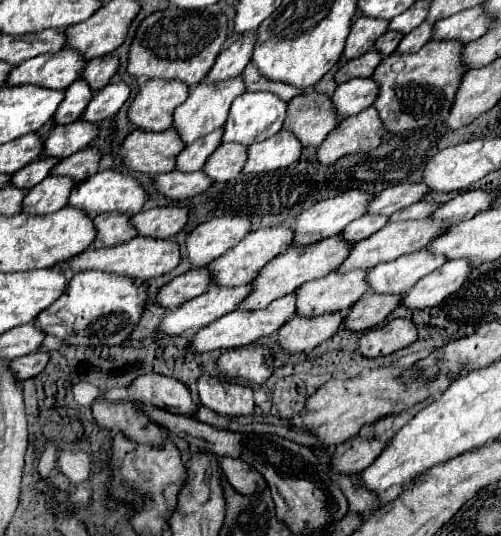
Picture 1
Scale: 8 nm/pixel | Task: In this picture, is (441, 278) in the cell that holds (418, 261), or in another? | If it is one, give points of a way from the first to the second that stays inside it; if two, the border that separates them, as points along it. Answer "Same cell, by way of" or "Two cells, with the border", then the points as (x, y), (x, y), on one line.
Two cells, with the border (402, 296), (423, 276), (428, 276), (448, 261)

